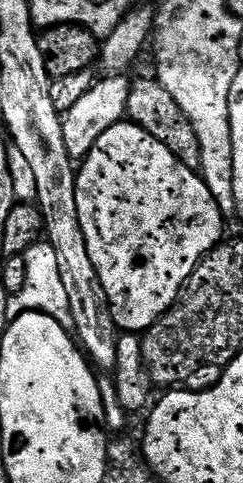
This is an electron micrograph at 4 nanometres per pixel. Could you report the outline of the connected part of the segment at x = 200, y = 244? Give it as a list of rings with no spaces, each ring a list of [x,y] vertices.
[[[130,120],[118,122],[116,126],[109,128],[109,132],[105,132],[101,136],[101,140],[97,140],[97,144],[93,144],[93,148],[87,153],[87,157],[82,159],[81,165],[78,167],[75,187],[77,188],[77,216],[81,216],[81,232],[85,232],[85,244],[89,244],[89,260],[93,260],[93,268],[97,268],[101,288],[105,288],[105,296],[115,325],[120,331],[142,335],[179,298],[184,284],[187,283],[200,260],[213,247],[224,241],[223,222],[225,222],[225,216],[221,212],[221,208],[217,208],[217,200],[213,200],[213,192],[209,192],[202,177],[187,167],[184,162],[177,160],[177,156],[173,156],[173,152],[169,152],[169,148],[165,148],[165,144],[161,144],[161,140],[149,136],[149,132],[145,132]]]

